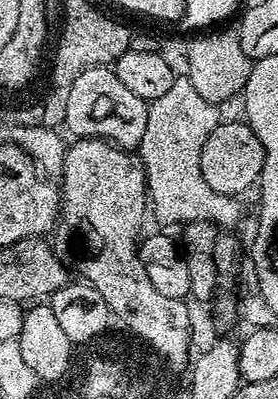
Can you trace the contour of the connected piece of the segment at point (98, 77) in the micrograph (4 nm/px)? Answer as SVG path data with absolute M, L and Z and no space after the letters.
M110 66L87 68L73 83L66 103L64 124L80 139L102 139L124 149L138 148L145 137L148 100L137 97L117 81Z

